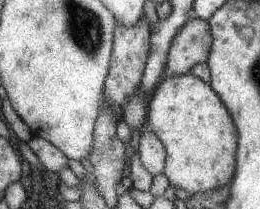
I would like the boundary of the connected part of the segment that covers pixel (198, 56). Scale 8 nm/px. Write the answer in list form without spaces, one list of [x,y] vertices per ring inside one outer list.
[[[191,16],[174,34],[166,53],[166,70],[170,74],[186,74],[198,63],[206,63],[212,35],[207,20]]]

